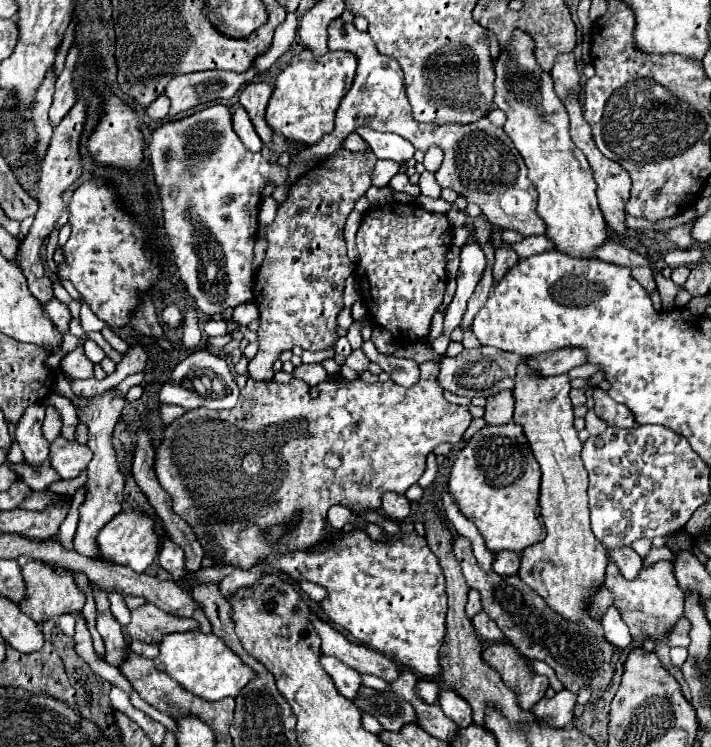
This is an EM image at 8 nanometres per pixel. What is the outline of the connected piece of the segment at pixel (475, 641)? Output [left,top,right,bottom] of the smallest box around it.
[424,508,532,726]

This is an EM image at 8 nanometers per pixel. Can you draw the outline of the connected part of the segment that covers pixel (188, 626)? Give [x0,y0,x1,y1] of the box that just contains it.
[128,604,200,642]

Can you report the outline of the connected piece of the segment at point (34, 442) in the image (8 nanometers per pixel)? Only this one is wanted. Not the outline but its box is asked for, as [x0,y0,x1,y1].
[16,402,50,466]

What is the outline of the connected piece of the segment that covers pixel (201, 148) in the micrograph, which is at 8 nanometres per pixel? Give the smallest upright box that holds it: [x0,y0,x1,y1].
[148,104,288,318]

